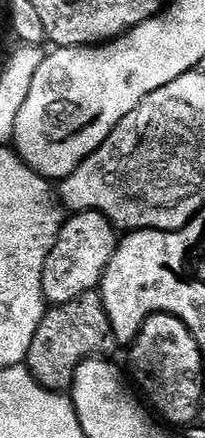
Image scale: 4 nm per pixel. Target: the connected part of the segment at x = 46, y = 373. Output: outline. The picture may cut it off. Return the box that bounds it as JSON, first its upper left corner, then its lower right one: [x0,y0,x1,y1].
[25,290,116,393]

